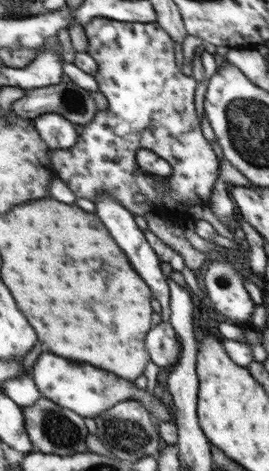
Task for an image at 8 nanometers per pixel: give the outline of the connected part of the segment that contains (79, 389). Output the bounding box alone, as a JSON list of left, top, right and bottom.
[30,353,175,422]

